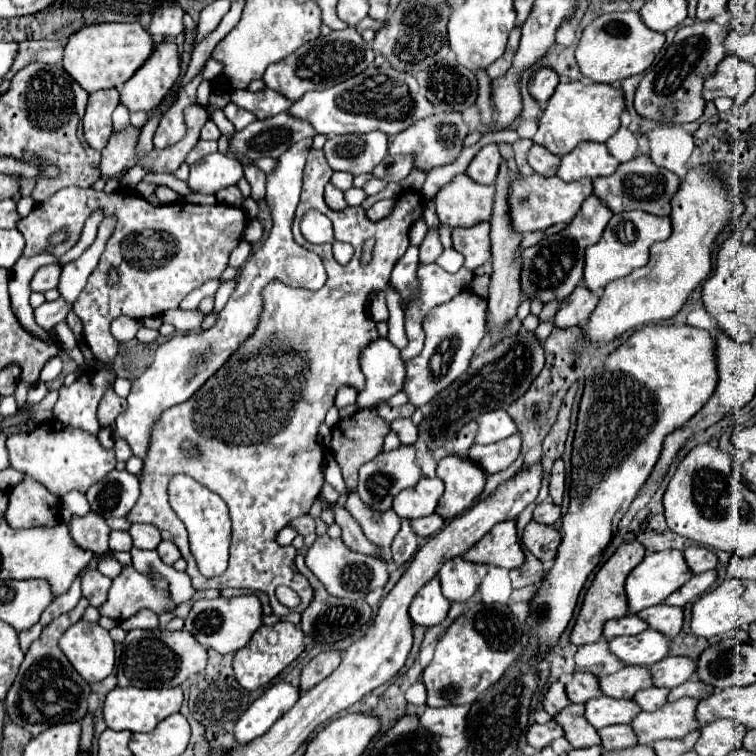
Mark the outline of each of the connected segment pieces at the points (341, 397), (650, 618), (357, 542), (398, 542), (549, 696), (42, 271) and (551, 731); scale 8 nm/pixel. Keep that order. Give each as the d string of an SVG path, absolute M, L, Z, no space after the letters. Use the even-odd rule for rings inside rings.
M341 386L339 390L337 390L337 396L335 396L335 404L337 404L337 408L343 408L343 406L347 406L347 404L353 404L355 400L357 400L357 390L353 388L353 386Z
M657 604L641 610L637 616L645 620L651 628L667 634L667 638L675 638L683 626L683 608L677 608L677 606Z
M333 504L333 510L335 510L335 522L337 522L337 524L341 526L341 530L343 530L341 540L345 542L345 546L347 546L349 550L355 550L355 552L359 552L359 554L373 554L375 558L383 558L381 550L365 538L363 530L359 528L359 524L351 518L351 514L349 514L345 508L339 508L337 504Z
M405 518L405 520L401 522L401 530L399 530L399 534L395 536L393 546L391 546L395 564L401 566L401 564L409 562L409 560L413 558L413 554L417 552L417 548L419 548L419 538L417 538L417 534L411 530L409 520Z
M555 682L551 684L551 688L547 690L545 694L545 700L543 700L543 708L553 716L553 714L559 714L559 710L563 710L565 706L569 706L569 698L567 698L567 692L565 692L565 686L561 682Z
M51 266L39 268L35 278L31 278L31 292L47 292L57 286L59 286L59 280L51 280Z
M551 720L547 724L531 724L527 730L527 742L535 750L543 750L545 746L549 746L553 740L557 740L561 736L563 736L563 728L559 728L555 720Z

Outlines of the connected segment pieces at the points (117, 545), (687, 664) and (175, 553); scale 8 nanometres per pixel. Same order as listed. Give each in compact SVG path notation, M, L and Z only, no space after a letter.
M113 530L111 538L109 538L109 548L111 550L125 550L129 552L133 548L133 538L129 532L121 532L121 530Z
M667 656L655 666L651 666L653 682L655 686L665 686L665 688L681 686L691 676L695 676L695 666L697 662L689 656Z
M163 540L163 542L157 546L157 554L161 556L161 560L163 560L167 566L173 566L173 564L181 558L179 548L177 548L173 542L167 542L167 540Z

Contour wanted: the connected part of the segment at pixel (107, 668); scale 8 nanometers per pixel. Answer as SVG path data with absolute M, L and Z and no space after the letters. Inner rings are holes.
M79 620L59 640L59 648L81 674L83 680L99 682L107 678L115 664L115 644L97 622Z

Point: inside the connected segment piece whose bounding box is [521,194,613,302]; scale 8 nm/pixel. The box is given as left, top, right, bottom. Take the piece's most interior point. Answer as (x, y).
(552, 269)

